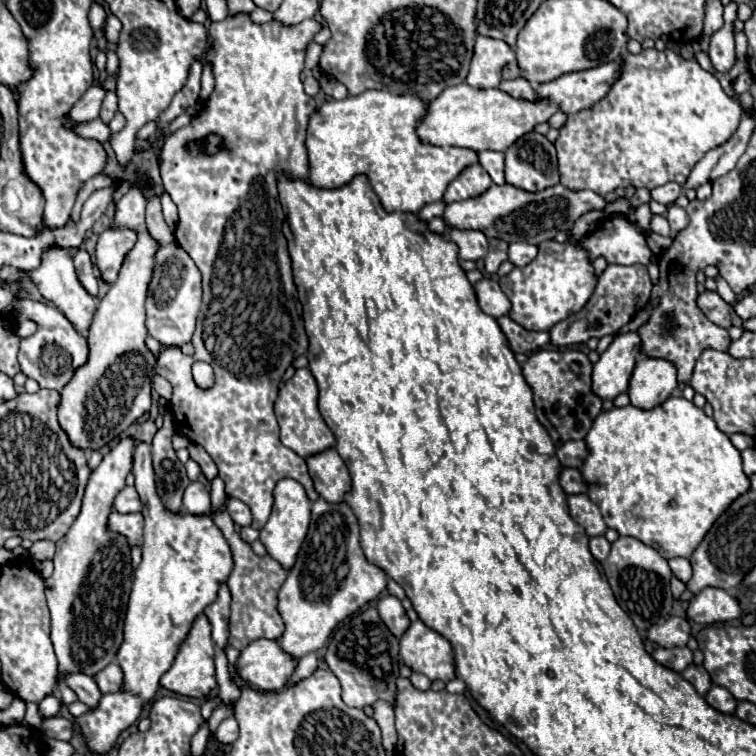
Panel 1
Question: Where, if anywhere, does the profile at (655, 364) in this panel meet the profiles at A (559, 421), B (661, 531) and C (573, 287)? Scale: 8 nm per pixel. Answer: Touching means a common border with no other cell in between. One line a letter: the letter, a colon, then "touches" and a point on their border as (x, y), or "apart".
A: apart
B: touches (652, 407)
C: apart

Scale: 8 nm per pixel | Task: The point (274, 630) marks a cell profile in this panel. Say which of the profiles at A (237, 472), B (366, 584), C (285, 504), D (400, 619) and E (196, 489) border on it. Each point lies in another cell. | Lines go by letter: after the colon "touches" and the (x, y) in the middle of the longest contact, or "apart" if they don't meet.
A: touches (224, 485)
B: touches (278, 603)
C: touches (277, 561)
D: apart
E: touches (210, 498)

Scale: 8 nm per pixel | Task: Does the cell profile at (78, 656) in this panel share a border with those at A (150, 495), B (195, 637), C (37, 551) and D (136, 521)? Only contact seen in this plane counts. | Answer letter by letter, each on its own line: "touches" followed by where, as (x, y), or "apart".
A: touches (125, 616)
B: apart
C: touches (54, 551)
D: touches (117, 532)

